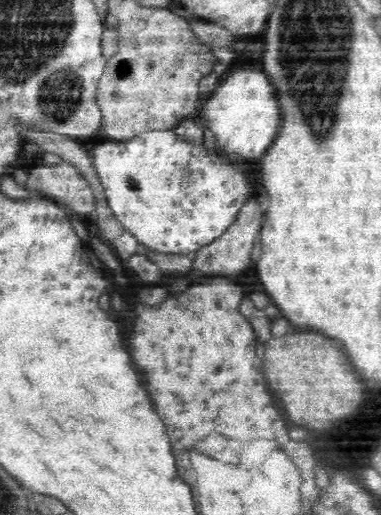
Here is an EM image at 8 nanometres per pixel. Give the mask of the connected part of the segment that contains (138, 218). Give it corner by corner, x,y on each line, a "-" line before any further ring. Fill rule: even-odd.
171,130
141,133
128,141
103,140
90,154
108,205
115,218
145,247
157,253
188,254
216,240
231,226
239,210
250,198
249,184
238,166
225,165
202,145
191,145
175,138

